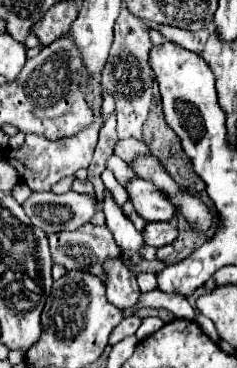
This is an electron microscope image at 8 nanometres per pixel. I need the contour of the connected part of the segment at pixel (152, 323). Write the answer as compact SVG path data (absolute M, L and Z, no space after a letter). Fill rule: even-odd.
M146 317L146 319L142 319L142 325L140 325L140 329L136 331L136 337L142 341L142 339L146 339L148 335L156 333L160 327L162 327L162 319L160 319L160 317Z

